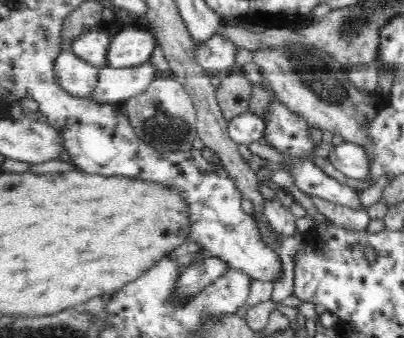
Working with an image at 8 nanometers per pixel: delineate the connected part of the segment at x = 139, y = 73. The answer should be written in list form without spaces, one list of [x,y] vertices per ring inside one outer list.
[[[151,62],[137,67],[99,69],[98,83],[92,92],[92,99],[99,104],[117,104],[137,96],[153,82],[159,72]]]

